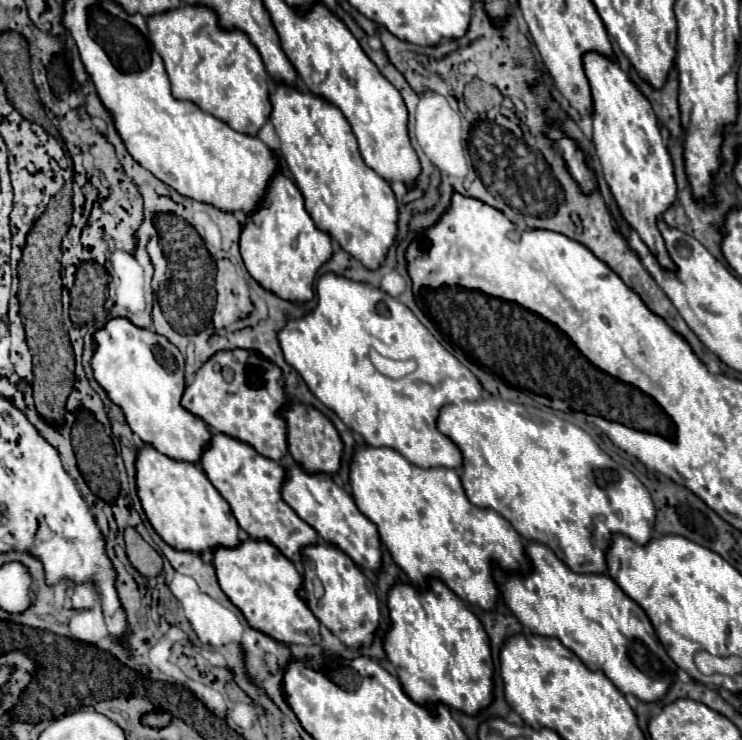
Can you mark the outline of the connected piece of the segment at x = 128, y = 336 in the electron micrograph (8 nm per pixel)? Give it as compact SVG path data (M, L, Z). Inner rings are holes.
M110 318L104 328L92 336L96 350L90 366L96 382L104 388L108 398L124 412L124 418L132 432L146 444L152 444L158 452L184 462L198 462L204 448L210 442L210 430L198 416L180 406L184 394L184 356L180 350L154 330L140 328L124 318ZM156 350L162 350L162 358L156 358Z

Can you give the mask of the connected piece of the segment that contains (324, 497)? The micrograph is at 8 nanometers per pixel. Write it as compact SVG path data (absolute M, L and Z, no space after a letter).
M296 462L286 468L286 478L282 484L282 500L306 522L310 524L314 530L318 530L318 534L338 546L342 552L346 552L356 566L364 568L364 570L372 570L376 572L380 568L380 538L376 532L376 526L356 508L352 496L342 490L328 474L322 472L306 472L302 470Z

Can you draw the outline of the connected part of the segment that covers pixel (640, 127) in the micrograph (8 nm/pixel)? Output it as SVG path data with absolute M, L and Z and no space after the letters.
M586 52L582 62L592 90L592 142L602 176L624 220L640 234L642 242L652 250L658 262L664 268L674 270L674 262L670 260L664 248L664 238L656 226L656 220L676 198L672 158L662 140L658 118L642 90L616 60L598 52Z

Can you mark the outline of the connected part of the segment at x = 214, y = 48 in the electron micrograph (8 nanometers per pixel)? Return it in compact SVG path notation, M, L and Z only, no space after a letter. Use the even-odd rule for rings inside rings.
M182 4L174 10L154 14L146 22L154 50L164 60L172 94L178 100L198 104L204 112L224 120L234 130L256 136L268 120L272 106L268 98L268 72L250 38L242 30L222 28L218 14L200 4Z

